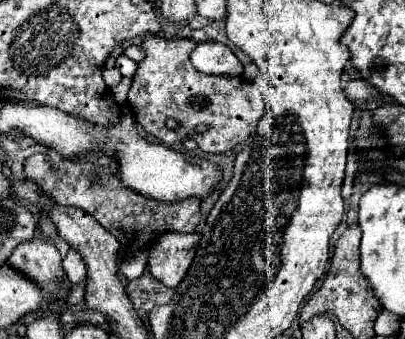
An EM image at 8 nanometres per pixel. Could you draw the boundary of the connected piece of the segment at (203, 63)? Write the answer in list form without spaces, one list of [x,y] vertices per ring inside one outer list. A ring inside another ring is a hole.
[[[200,42],[192,52],[192,64],[204,74],[216,76],[242,76],[244,72],[244,66],[230,48],[218,42]]]

